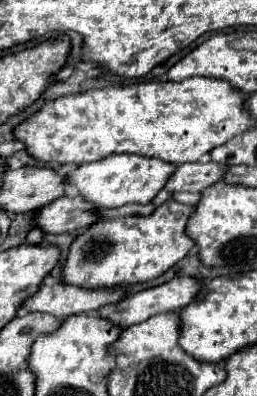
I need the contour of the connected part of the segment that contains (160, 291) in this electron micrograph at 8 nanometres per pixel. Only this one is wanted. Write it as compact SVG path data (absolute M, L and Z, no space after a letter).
M180 276L180 278L174 278L174 280L166 282L166 284L160 284L160 286L156 286L156 288L148 288L148 290L130 294L130 296L122 298L122 300L116 302L116 304L106 304L106 306L98 308L98 316L104 318L104 320L110 320L110 322L112 322L114 326L118 326L118 328L126 328L126 326L144 322L146 318L156 316L156 314L162 314L162 312L178 312L180 308L184 308L184 306L188 304L188 300L196 298L198 292L200 292L200 282L198 282L198 280Z

